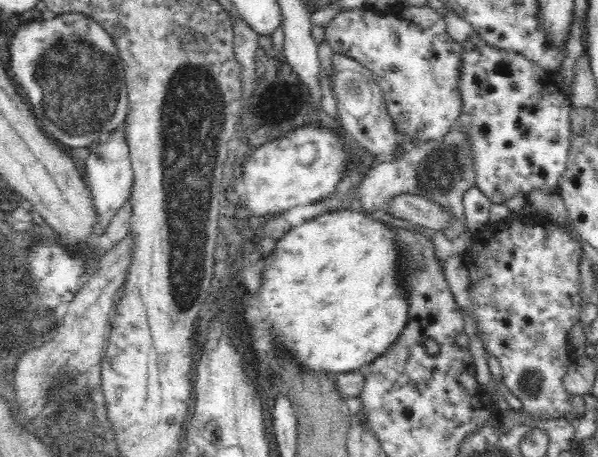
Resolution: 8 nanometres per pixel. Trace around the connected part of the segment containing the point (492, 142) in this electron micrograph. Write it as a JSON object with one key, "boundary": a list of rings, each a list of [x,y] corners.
{"boundary":[[[476,34],[466,44],[464,60],[463,101],[464,110],[457,122],[467,126],[476,151],[478,165],[478,188],[490,201],[504,204],[506,200],[520,193],[526,196],[536,188],[557,191],[558,180],[568,152],[570,125],[568,113],[571,100],[553,80],[552,74],[542,71],[538,65],[524,60],[516,54],[508,54],[486,46]]]}

